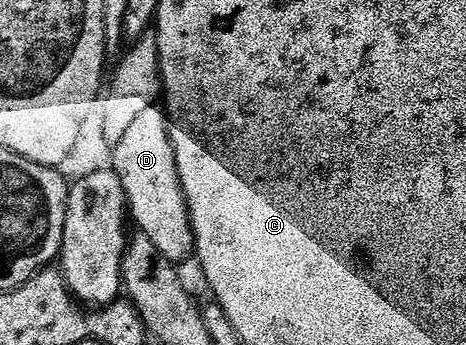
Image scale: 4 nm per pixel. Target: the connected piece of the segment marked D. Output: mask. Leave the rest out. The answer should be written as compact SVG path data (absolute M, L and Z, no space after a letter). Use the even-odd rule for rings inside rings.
M159 106L145 108L143 112L130 124L124 136L111 151L110 168L120 178L125 192L127 209L131 219L138 224L137 229L148 236L154 243L160 255L171 262L182 264L195 253L192 221L189 219L188 205L185 202L184 189L177 172L177 158L174 156L173 144L168 139L167 113Z

